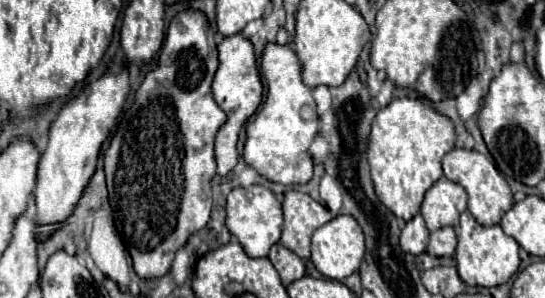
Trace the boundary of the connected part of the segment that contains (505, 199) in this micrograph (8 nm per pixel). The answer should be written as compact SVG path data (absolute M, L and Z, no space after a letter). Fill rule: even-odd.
M453 148L451 152L445 154L443 158L443 172L449 180L461 184L467 194L469 194L469 212L473 218L483 224L483 226L493 226L499 224L501 218L511 210L513 206L513 194L505 178L497 172L495 164L489 162L483 154L477 150L463 150L463 148Z

